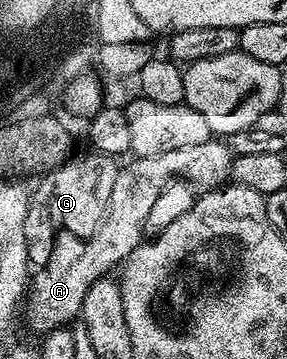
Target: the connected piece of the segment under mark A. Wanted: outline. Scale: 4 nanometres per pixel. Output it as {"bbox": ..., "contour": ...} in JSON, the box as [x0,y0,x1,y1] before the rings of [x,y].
{"bbox":[26,139,234,335],"contour":[[[213,139],[206,143],[197,143],[194,147],[178,147],[178,151],[166,151],[149,157],[136,157],[129,165],[121,164],[116,170],[114,188],[110,194],[110,203],[106,207],[106,215],[102,223],[94,231],[92,237],[76,237],[72,233],[63,231],[56,234],[54,247],[50,251],[50,259],[35,270],[26,294],[26,313],[28,309],[28,325],[37,335],[43,335],[53,329],[59,329],[75,322],[80,316],[82,299],[86,299],[86,291],[98,278],[109,276],[121,263],[127,261],[145,240],[144,224],[148,216],[156,209],[160,201],[160,192],[167,187],[168,181],[175,177],[196,177],[201,173],[209,190],[221,188],[229,180],[232,172],[232,158],[234,154],[223,140]]]}

